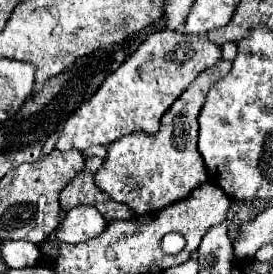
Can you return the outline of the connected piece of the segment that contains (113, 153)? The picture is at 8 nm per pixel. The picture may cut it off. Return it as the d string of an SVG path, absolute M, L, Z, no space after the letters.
M221 58L215 66L195 78L195 82L173 102L161 118L159 132L145 134L143 130L131 132L109 146L105 164L95 174L97 186L117 202L127 202L139 216L157 212L175 204L191 194L197 186L207 182L207 168L197 150L197 118L207 98L209 88L231 70L231 62Z

